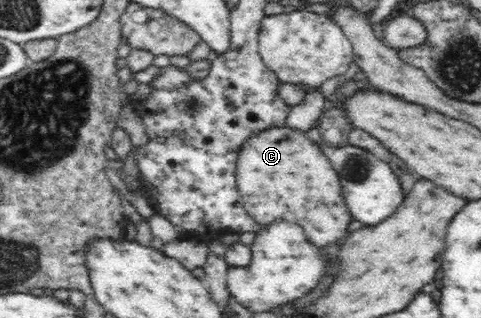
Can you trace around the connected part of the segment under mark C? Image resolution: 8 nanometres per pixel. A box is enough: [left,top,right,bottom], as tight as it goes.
[237,124,352,245]

